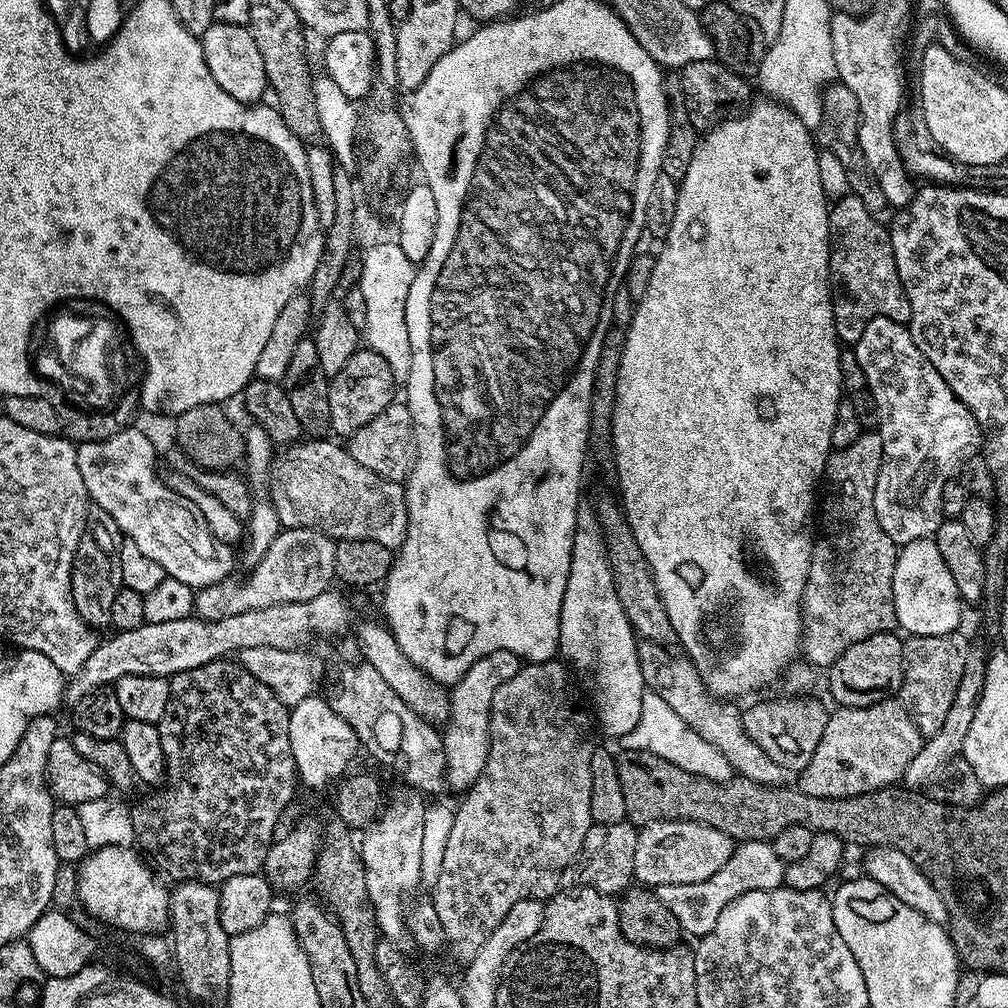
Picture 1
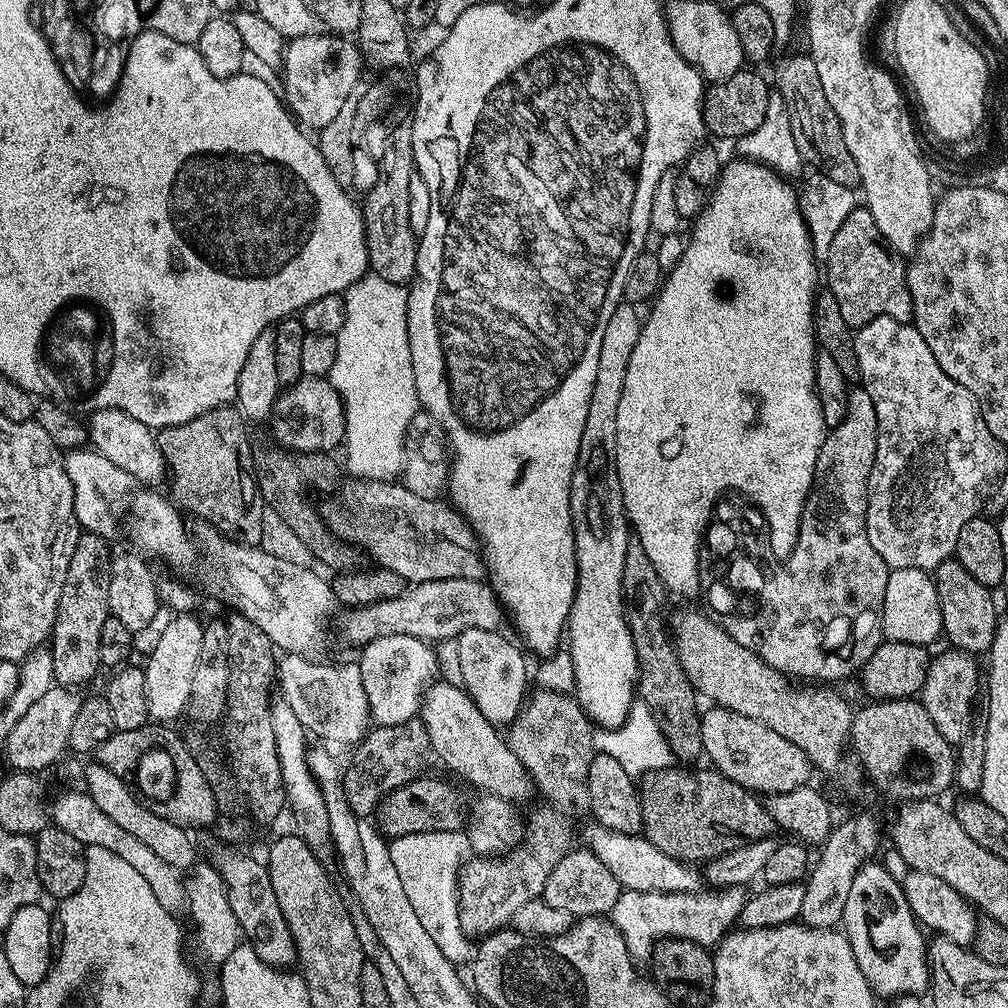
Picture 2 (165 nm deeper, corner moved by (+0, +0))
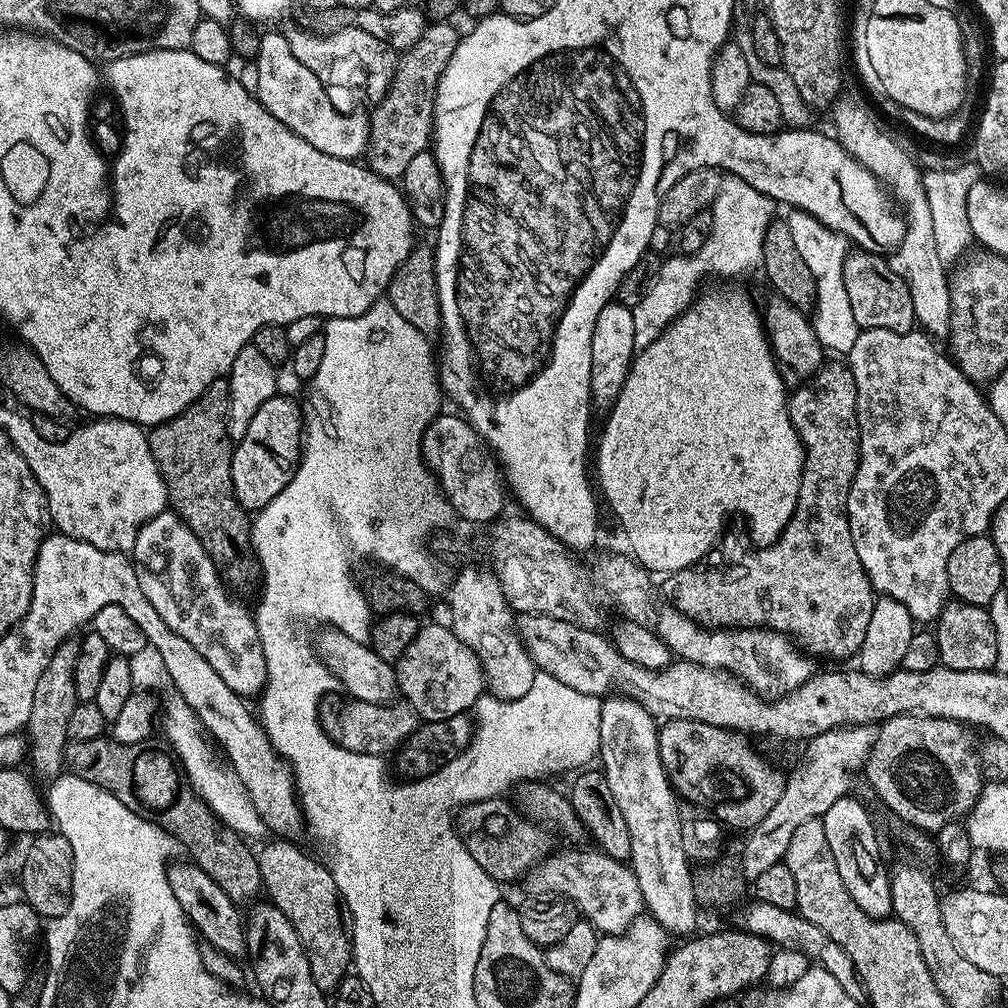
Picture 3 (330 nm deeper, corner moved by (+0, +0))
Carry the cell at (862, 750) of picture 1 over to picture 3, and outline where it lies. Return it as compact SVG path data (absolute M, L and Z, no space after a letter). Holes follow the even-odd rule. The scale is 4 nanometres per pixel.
M895 716L879 725L876 741L868 755L866 765L868 780L872 783L877 798L898 819L905 820L912 830L935 834L944 824L967 817L978 802L986 781L980 765L978 740L975 740L968 732L971 731L958 720L930 718L929 716Z

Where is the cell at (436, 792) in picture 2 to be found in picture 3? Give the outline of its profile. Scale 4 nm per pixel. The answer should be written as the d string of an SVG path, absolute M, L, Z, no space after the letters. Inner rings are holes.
M504 798L475 800L464 805L454 821L460 840L474 862L478 862L478 866L482 866L482 870L486 870L486 874L501 885L527 876L530 869L541 864L554 851L553 833L513 804L507 804Z

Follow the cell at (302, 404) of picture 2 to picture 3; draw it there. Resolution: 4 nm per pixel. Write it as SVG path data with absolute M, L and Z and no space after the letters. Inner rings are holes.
M277 394L271 396L258 409L258 414L250 418L250 426L246 426L246 434L235 441L232 449L232 485L238 502L249 514L261 512L290 482L300 463L300 450L304 425L302 408L288 396Z

